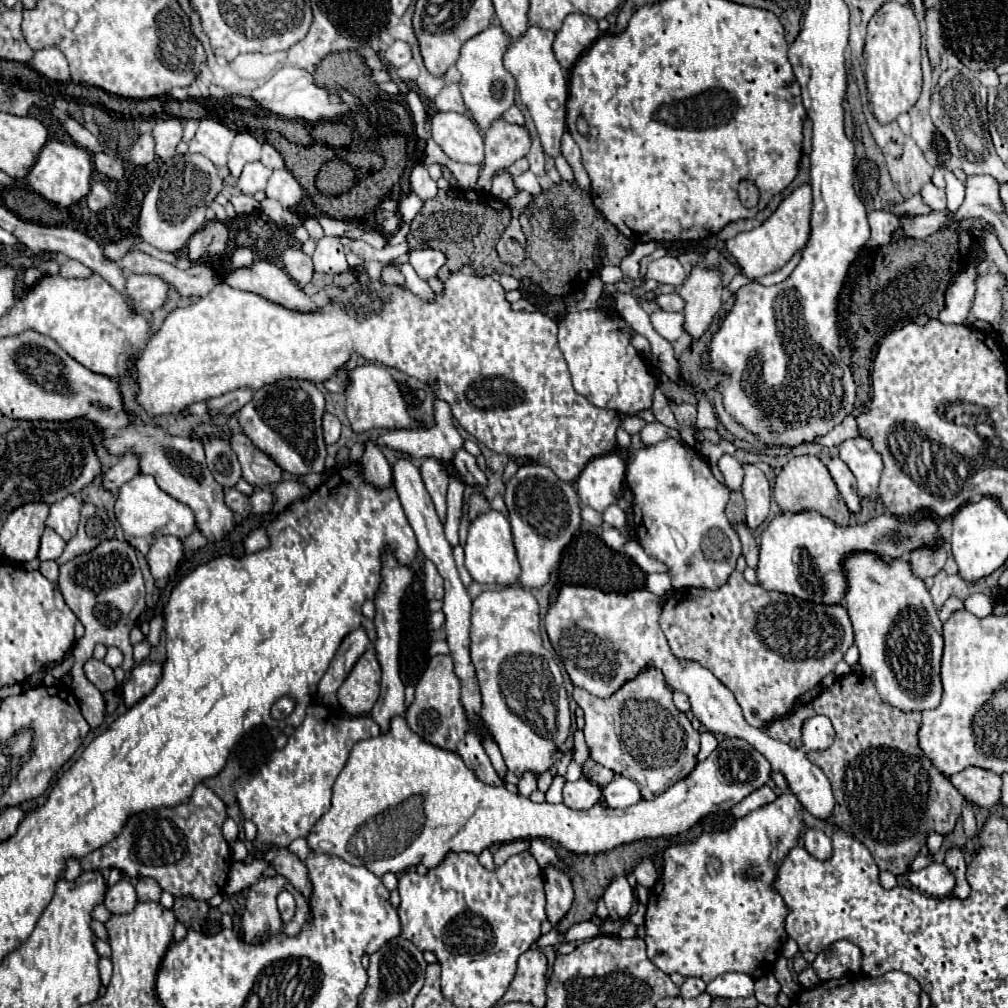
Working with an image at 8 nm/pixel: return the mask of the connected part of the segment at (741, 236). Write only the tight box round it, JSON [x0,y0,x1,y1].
[726,183,812,279]

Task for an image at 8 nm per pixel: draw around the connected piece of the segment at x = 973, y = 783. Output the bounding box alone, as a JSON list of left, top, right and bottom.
[950,767,1002,807]

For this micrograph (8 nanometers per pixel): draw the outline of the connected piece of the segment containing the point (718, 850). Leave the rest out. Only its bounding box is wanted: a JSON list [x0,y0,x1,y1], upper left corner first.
[646,793,802,983]

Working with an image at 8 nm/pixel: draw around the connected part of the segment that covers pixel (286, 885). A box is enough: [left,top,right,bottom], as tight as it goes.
[242,875,308,943]

